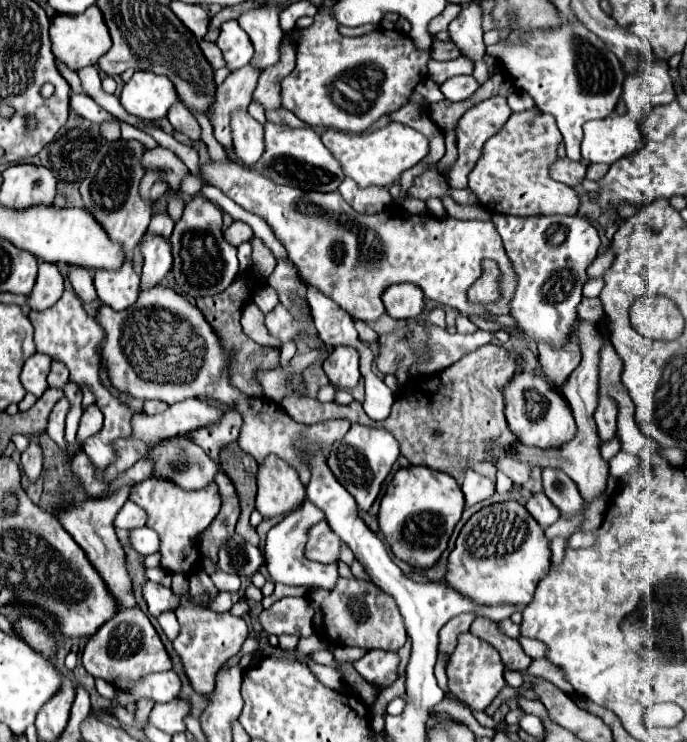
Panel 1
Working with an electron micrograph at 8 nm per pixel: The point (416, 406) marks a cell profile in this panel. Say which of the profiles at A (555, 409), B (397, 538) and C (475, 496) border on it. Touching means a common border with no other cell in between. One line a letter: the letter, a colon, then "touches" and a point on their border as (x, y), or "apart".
A: touches (503, 411)
B: touches (436, 470)
C: touches (465, 474)

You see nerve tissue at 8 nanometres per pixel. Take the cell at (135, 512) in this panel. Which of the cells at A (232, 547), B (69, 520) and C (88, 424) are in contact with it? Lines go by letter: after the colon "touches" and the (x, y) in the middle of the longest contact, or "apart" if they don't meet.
A: apart
B: touches (117, 513)
C: apart

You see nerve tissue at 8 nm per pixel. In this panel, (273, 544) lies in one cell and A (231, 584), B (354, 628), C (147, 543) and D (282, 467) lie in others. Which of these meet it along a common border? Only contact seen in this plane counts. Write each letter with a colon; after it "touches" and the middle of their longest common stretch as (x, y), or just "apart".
A: apart
B: touches (323, 587)
C: apart
D: touches (299, 505)

